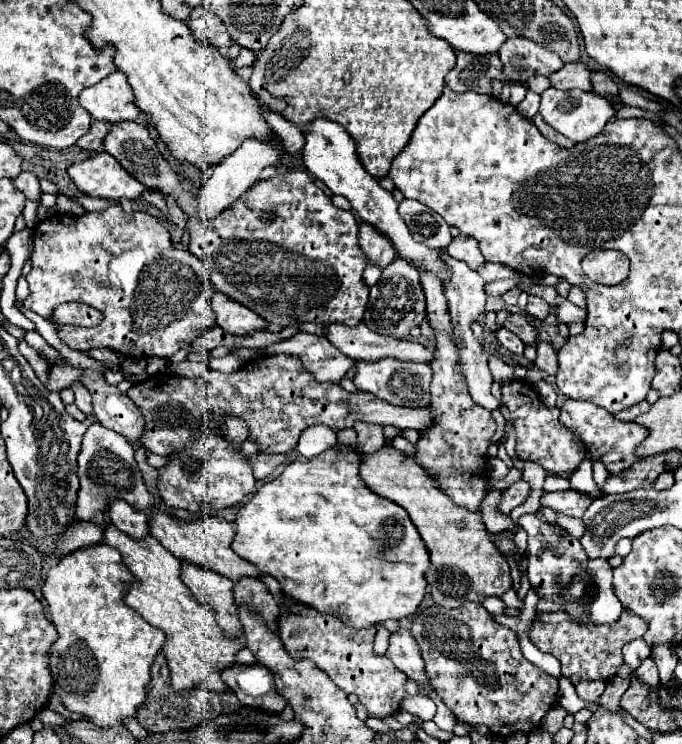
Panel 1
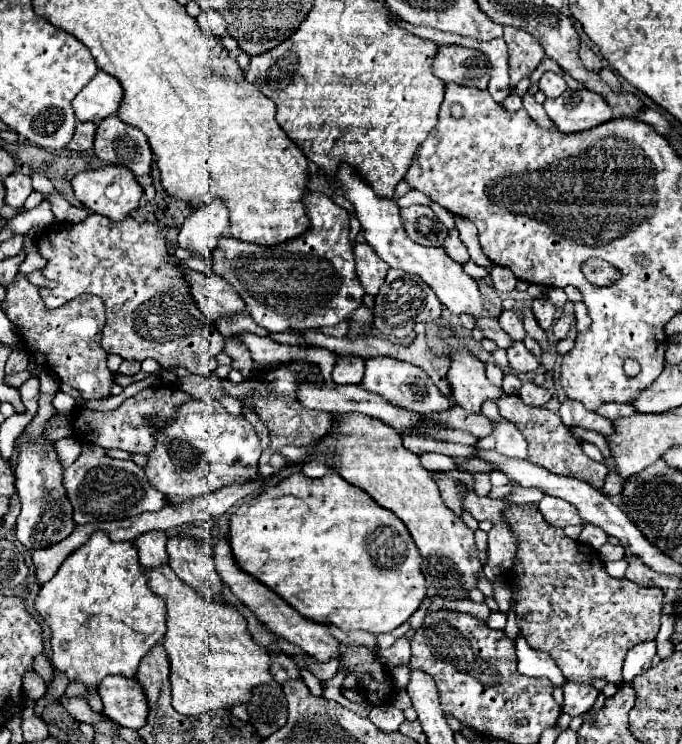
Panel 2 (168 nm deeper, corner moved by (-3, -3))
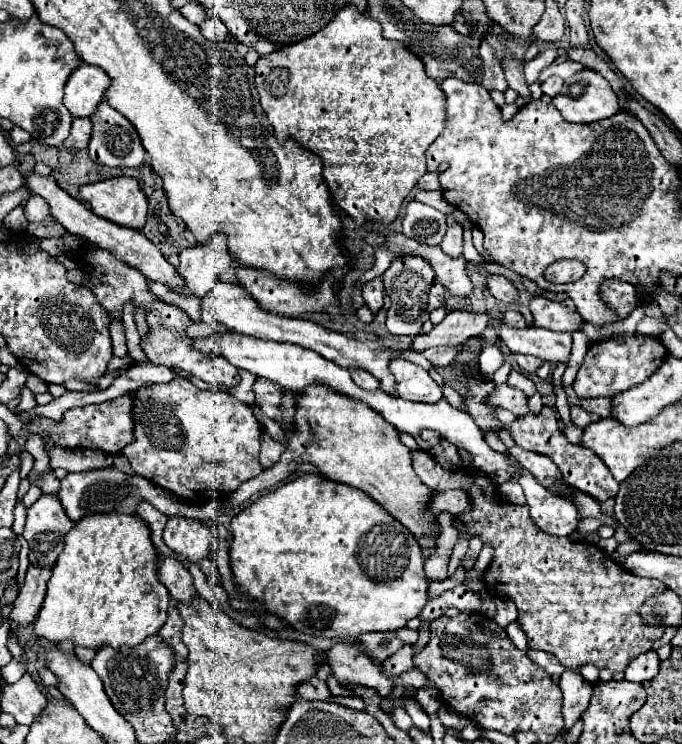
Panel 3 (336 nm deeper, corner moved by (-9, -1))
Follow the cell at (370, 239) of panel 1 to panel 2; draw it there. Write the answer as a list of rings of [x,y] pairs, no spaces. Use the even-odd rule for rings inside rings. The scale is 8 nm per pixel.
[[[367,242],[355,244],[355,264],[357,264],[357,276],[365,292],[375,296],[379,292],[379,286],[385,280],[389,266],[385,266],[385,262],[381,262],[377,254],[373,254],[373,248],[367,246]]]

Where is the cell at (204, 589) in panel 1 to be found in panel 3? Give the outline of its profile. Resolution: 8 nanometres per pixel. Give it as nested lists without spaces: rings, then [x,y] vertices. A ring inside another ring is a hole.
[[[171,516],[163,530],[163,540],[171,550],[197,564],[209,554],[209,528],[201,520]]]

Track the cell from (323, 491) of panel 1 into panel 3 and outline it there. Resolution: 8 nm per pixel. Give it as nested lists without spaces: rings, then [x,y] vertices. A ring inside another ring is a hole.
[[[303,474],[283,486],[279,486],[273,492],[263,494],[257,502],[253,502],[249,508],[239,512],[231,520],[231,532],[233,532],[233,542],[229,546],[229,558],[231,558],[231,572],[233,572],[233,582],[241,594],[245,594],[249,600],[259,602],[269,614],[281,618],[289,628],[293,628],[299,634],[311,636],[311,638],[337,638],[337,636],[351,636],[357,638],[367,632],[393,632],[403,628],[411,618],[419,616],[423,606],[427,604],[427,578],[423,570],[423,556],[421,548],[415,540],[415,536],[399,524],[381,504],[375,504],[369,496],[363,496],[357,488],[351,488],[347,484],[335,484],[333,480],[327,480],[319,474]]]

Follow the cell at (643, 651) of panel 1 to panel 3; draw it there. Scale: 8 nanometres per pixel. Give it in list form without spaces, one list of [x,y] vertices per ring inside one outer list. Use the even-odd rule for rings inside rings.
[[[649,650],[641,656],[637,656],[635,660],[631,660],[631,664],[625,670],[625,678],[631,682],[647,682],[653,680],[659,672],[659,658],[657,652]]]

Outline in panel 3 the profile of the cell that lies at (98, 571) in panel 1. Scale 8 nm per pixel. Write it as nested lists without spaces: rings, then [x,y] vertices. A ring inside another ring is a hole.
[[[119,512],[109,514],[89,514],[75,522],[71,532],[65,534],[63,552],[57,558],[51,580],[47,582],[47,596],[39,618],[35,622],[35,634],[51,642],[73,640],[77,646],[101,648],[111,644],[119,648],[123,644],[137,646],[147,636],[157,634],[167,620],[169,592],[155,576],[155,556],[157,550],[151,542],[151,530],[139,516],[125,516]]]

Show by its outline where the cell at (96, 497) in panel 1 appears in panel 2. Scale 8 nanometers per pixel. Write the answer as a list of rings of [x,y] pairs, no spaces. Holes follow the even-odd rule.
[[[89,442],[81,444],[81,454],[65,470],[63,482],[73,504],[73,520],[77,524],[123,520],[143,512],[157,512],[167,504],[165,496],[147,482],[141,466],[137,466],[133,460],[111,458],[103,446],[93,446]]]

